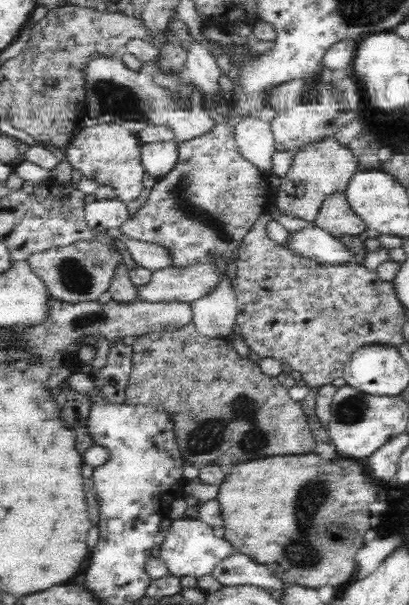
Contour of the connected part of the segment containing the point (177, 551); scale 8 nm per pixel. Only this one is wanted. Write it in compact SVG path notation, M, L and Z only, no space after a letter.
M218 499L207 500L198 505L198 518L183 517L173 520L169 530L160 537L160 558L167 566L169 575L177 578L192 576L199 580L210 575L212 568L234 552L233 546L220 534L223 518Z

